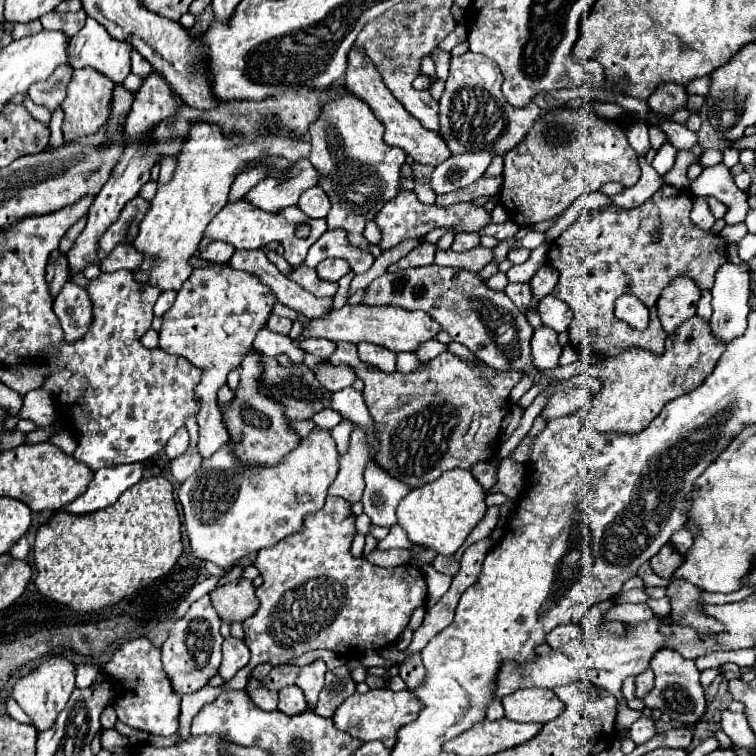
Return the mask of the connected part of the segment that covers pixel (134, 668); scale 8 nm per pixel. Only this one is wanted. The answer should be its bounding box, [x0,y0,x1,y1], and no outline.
[105,638,181,736]

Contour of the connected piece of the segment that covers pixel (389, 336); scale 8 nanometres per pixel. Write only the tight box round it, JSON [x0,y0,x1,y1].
[303,306,441,354]

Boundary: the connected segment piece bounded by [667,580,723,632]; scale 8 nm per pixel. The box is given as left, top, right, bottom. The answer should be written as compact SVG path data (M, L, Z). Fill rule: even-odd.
M681 580L681 582L671 582L667 586L667 598L671 600L671 616L675 622L683 622L687 626L693 626L701 632L719 632L723 630L721 622L707 618L701 612L701 602L699 602L699 588Z

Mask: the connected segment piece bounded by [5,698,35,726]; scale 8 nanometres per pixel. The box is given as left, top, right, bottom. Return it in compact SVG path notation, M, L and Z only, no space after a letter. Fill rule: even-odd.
M9 698L7 702L5 702L5 708L7 708L7 712L9 712L9 716L11 718L15 718L17 722L21 722L21 724L29 724L29 726L35 726L33 724L33 720L19 708L19 704L13 700L13 698Z

